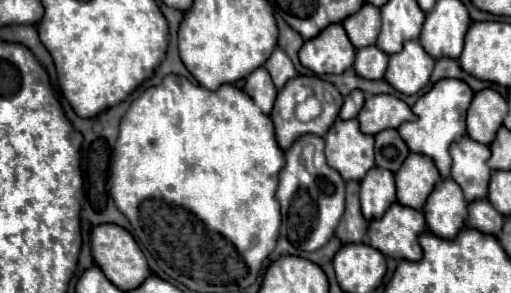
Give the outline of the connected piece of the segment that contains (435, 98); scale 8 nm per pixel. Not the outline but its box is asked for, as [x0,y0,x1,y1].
[397,78,473,178]

